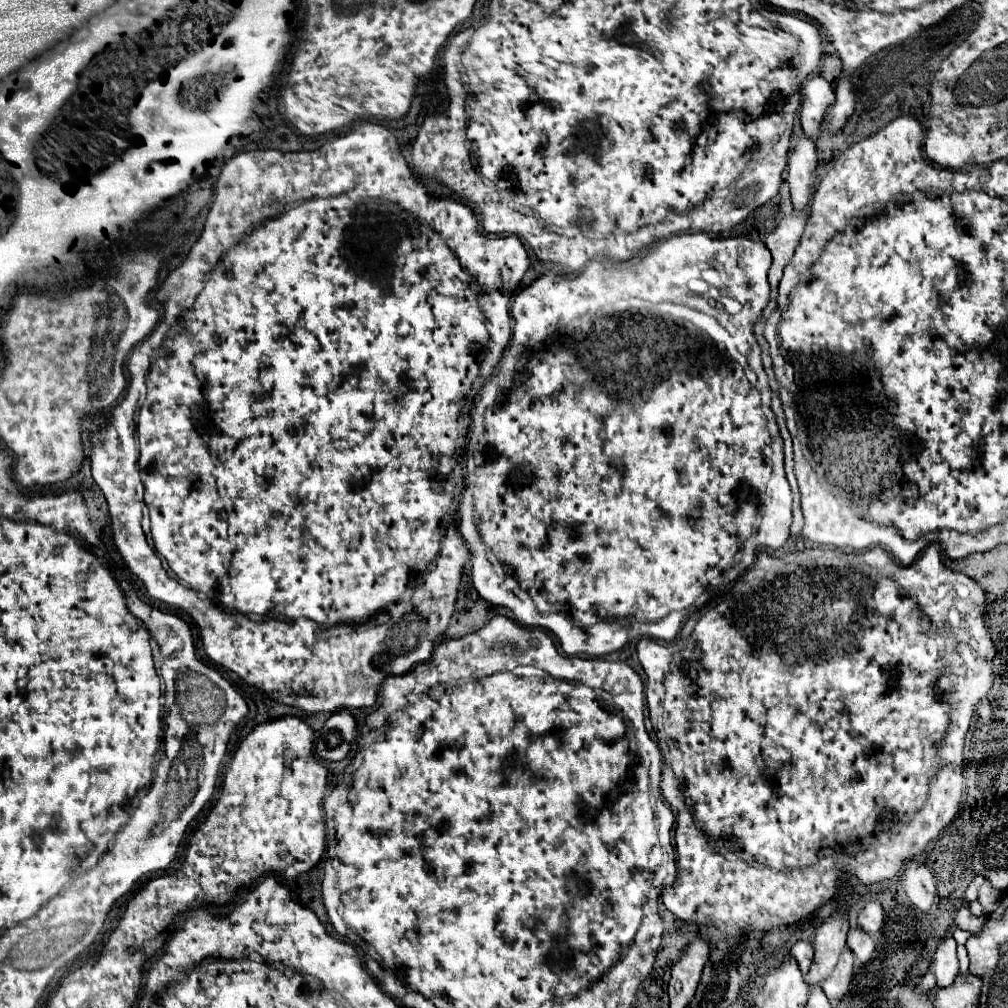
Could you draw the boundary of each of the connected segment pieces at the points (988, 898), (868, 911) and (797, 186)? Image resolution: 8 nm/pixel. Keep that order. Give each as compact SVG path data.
M987 881L983 883L981 886L981 890L979 890L979 902L981 902L981 906L983 906L983 914L985 916L989 916L995 908L1000 906L999 902L1001 902L1002 893L994 889L991 884Z
M865 902L863 908L859 910L859 924L863 926L863 930L867 930L869 934L879 932L881 924L883 924L883 908L877 902Z
M801 132L793 140L793 152L789 154L789 176L787 176L795 210L803 210L805 206L809 206L811 192L817 182L815 170L817 170L815 144L805 132Z

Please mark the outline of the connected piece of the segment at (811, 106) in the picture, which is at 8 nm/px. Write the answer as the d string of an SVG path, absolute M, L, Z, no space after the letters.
M817 72L809 74L801 88L801 126L811 134L813 140L821 134L821 120L825 116L827 106L835 100L835 92L831 84Z

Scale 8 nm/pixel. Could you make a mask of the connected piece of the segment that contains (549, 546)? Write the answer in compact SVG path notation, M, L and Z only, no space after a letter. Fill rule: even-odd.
M679 234L679 236L671 236L665 240L653 242L651 246L645 248L645 254L639 254L637 258L629 262L591 260L585 272L581 272L577 278L565 278L561 272L547 272L541 278L537 278L531 286L527 286L523 292L519 292L511 302L511 314L515 318L511 342L507 350L503 352L503 358L495 370L495 374L501 376L497 386L501 384L503 386L501 390L497 388L497 398L477 398L471 408L471 426L469 426L469 438L467 438L469 440L467 452L469 452L471 462L469 462L469 470L465 470L465 492L459 504L459 532L465 538L465 544L469 546L473 586L479 592L479 596L485 598L487 602L509 608L515 614L515 620L519 624L527 628L543 628L543 630L553 632L559 638L561 648L569 656L585 655L589 658L599 658L599 656L621 650L629 640L636 638L653 638L653 640L673 642L687 616L687 610L684 609L692 610L700 604L702 606L702 600L704 605L709 596L713 598L721 594L727 585L736 581L744 573L743 571L753 564L759 552L779 550L789 538L791 488L785 478L783 442L773 442L769 428L778 428L775 414L772 409L771 416L765 414L763 396L759 396L757 390L749 384L743 368L735 360L731 360L727 354L725 356L721 356L721 352L711 354L709 336L695 332L695 326L689 322L661 320L655 312L651 312L645 306L631 306L629 310L621 310L621 314L615 314L615 312L601 314L601 312L609 312L621 306L625 300L631 300L631 298L649 302L647 296L663 296L661 292L655 290L659 286L655 286L653 280L687 280L689 282L693 278L699 278L701 270L705 268L715 268L717 272L723 272L725 278L718 278L717 289L727 291L727 296L735 298L743 306L739 314L729 316L729 322L725 324L725 328L733 336L753 338L751 328L757 322L763 306L769 302L769 282L767 282L767 272L771 268L769 248L763 242L749 240L747 236L709 238L707 234ZM581 322L585 324L587 330L579 328ZM641 350L649 350L649 356L643 356ZM759 517L761 525L757 532L753 532L753 526L757 524ZM565 616L571 616L573 620L589 628L573 626L573 622L569 622L569 618Z

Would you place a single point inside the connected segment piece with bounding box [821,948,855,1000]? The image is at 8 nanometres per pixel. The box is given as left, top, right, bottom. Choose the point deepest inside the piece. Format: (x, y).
(836, 986)

